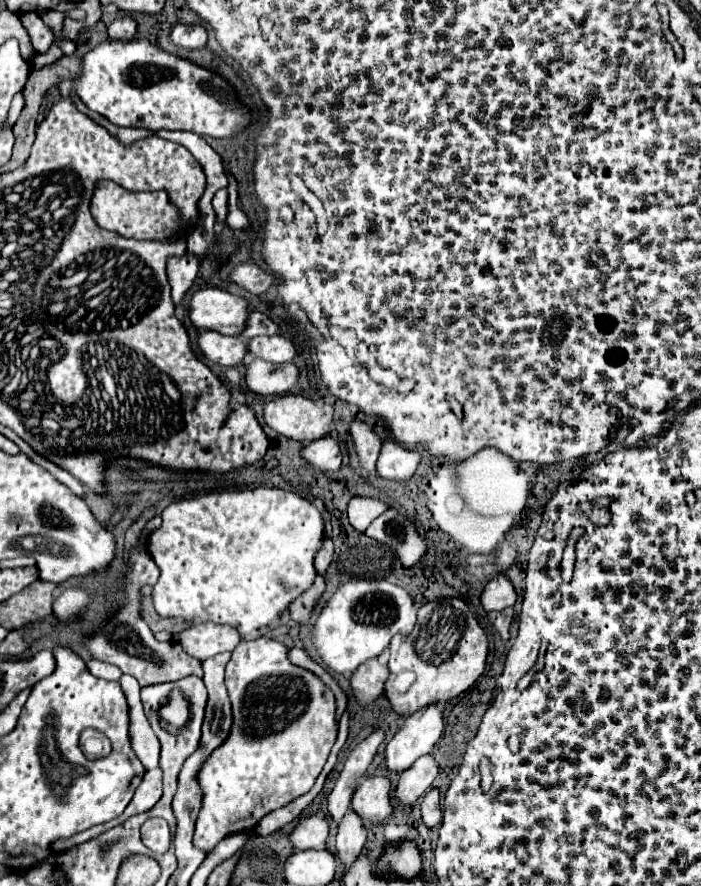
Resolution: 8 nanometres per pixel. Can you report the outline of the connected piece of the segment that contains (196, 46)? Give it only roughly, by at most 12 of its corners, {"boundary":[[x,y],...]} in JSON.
{"boundary":[[176,24],[170,40],[184,50],[206,46],[208,32],[202,26]]}

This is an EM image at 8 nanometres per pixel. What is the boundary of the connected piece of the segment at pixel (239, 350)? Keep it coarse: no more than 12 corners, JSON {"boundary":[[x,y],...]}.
{"boundary":[[198,332],[198,348],[206,360],[238,366],[246,342],[238,336]]}

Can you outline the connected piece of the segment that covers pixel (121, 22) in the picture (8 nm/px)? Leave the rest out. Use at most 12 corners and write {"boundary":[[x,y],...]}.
{"boundary":[[130,16],[116,18],[108,26],[112,40],[132,40],[136,22]]}

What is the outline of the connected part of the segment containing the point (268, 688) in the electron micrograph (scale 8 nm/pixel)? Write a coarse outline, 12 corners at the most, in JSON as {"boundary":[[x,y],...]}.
{"boundary":[[270,638],[226,666],[230,738],[198,772],[194,846],[306,794],[334,694]]}

